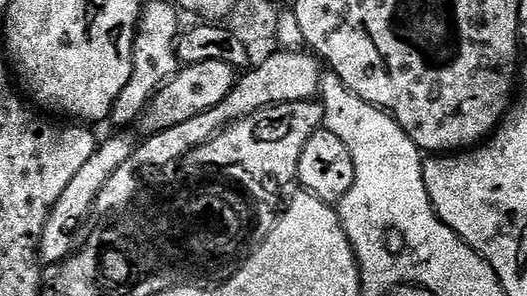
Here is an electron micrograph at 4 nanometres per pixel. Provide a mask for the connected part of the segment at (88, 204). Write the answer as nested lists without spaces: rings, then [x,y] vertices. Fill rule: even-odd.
[[[115,133],[112,139],[107,139],[104,143],[102,140],[96,146],[93,157],[89,157],[89,161],[85,161],[85,165],[81,165],[81,170],[73,176],[73,181],[69,181],[65,193],[61,195],[57,205],[51,210],[49,221],[45,225],[43,240],[39,246],[39,258],[44,264],[62,264],[72,254],[71,246],[75,243],[75,230],[82,225],[83,218],[90,212],[92,213],[98,194],[109,181],[109,177],[112,177],[118,167],[125,164],[125,161],[129,160],[130,155],[134,153],[137,139],[123,134],[127,133]]]

